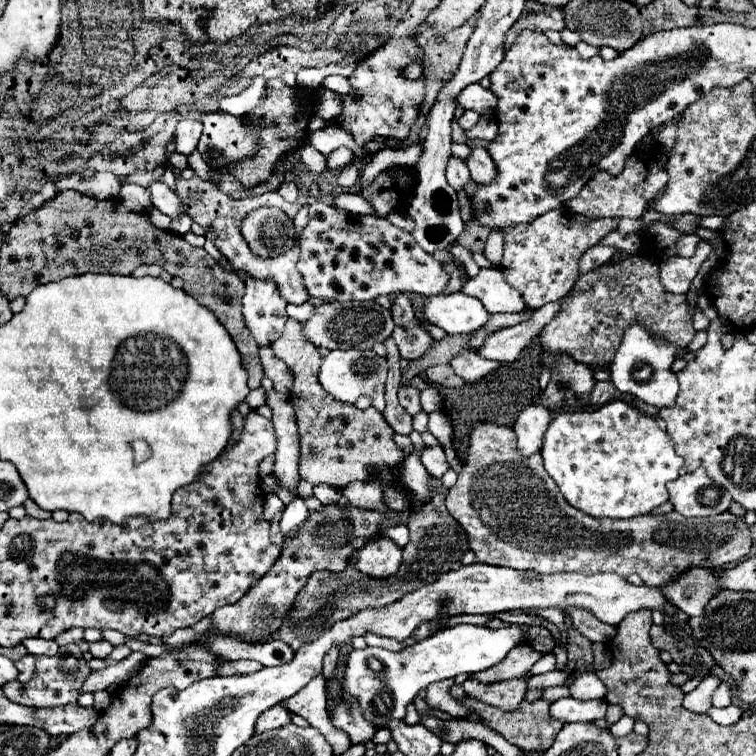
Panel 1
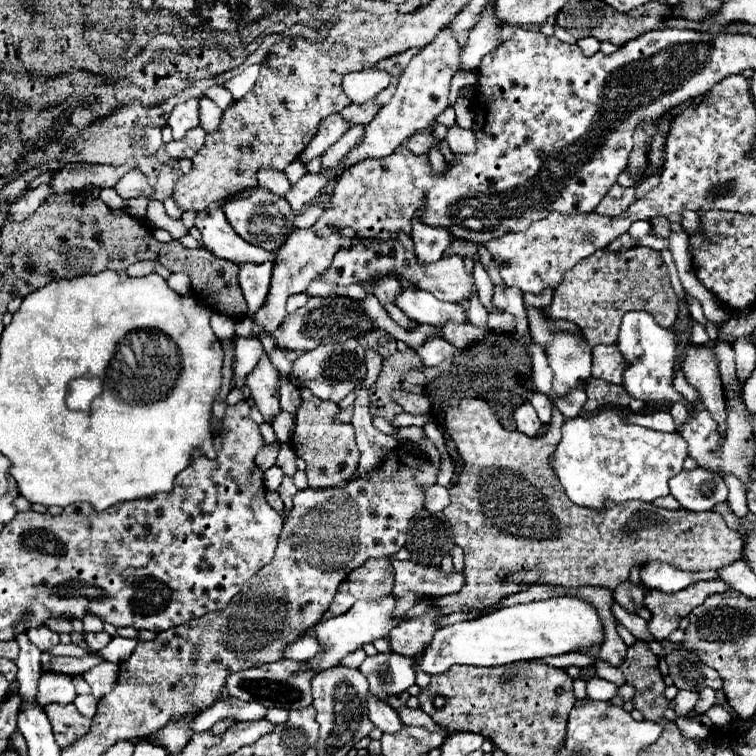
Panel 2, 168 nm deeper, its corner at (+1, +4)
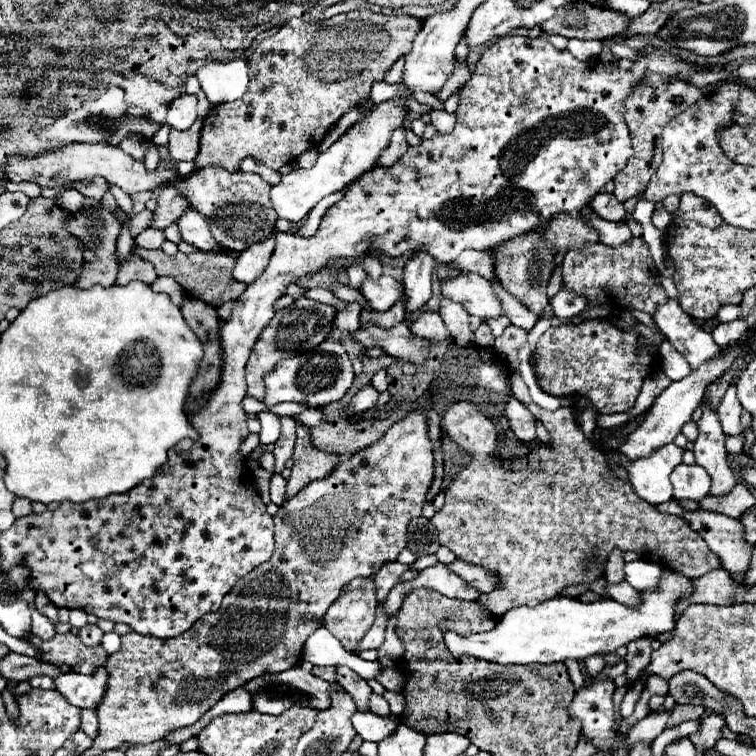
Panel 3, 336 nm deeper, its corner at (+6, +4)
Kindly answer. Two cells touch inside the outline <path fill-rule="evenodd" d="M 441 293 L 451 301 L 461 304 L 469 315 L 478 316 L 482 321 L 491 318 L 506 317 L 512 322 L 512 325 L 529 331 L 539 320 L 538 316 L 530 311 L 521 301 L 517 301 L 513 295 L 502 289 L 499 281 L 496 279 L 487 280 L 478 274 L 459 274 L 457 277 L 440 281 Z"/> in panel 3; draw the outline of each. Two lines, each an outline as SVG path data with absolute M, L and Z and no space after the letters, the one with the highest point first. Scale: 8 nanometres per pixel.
M459 274L457 277L440 281L441 293L451 301L461 304L469 315L478 316L482 321L491 318L506 317L505 309L502 308L500 295L494 290L496 279L487 280L478 274Z
M499 281L494 282L494 290L500 295L502 308L506 312L506 318L509 318L512 325L523 328L523 330L529 333L539 320L538 316L533 311L530 311L527 306L523 305L521 301L517 301L517 298L514 298L505 289L502 289Z

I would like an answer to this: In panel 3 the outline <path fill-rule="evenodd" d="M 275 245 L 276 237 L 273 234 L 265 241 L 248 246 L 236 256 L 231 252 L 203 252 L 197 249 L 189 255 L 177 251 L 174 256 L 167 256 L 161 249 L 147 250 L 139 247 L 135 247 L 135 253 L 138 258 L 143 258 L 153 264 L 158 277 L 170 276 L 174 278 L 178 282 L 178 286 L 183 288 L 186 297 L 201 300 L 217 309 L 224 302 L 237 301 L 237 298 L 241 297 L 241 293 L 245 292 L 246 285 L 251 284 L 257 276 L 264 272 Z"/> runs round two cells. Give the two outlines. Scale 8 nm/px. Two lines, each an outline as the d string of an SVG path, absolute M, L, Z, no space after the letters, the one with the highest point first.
M273 234L262 242L248 246L241 253L236 254L236 263L233 270L233 278L243 284L251 284L257 276L264 272L271 259L276 245L276 237Z
M135 247L135 253L138 258L143 258L153 264L158 277L170 276L174 278L178 282L178 286L183 288L186 297L206 302L213 308L217 309L224 302L237 301L237 298L241 297L241 293L246 290L246 284L233 278L236 256L231 252L215 253L195 249L195 252L189 255L177 251L174 256L167 256L161 249L147 250Z

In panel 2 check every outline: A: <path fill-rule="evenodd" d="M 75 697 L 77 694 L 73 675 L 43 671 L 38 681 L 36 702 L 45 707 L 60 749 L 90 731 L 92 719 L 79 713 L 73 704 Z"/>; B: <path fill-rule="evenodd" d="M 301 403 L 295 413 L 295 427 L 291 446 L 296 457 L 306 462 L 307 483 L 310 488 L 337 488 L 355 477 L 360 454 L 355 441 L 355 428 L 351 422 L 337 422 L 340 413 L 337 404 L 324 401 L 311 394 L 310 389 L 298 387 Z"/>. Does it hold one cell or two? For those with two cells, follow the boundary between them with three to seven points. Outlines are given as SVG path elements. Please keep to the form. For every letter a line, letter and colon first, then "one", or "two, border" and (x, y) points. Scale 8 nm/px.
A: two, border (72, 703), (51, 702), (45, 707)
B: one

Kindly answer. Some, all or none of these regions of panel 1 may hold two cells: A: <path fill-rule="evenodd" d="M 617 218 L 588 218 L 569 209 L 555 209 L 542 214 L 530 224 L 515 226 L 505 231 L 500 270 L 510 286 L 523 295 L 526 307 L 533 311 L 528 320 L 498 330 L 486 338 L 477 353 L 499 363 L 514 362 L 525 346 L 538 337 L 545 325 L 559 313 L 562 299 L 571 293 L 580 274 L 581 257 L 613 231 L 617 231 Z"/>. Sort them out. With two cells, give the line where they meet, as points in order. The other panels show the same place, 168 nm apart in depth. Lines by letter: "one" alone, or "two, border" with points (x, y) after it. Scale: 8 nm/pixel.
A: two, border (561, 300), (550, 301), (533, 311)

